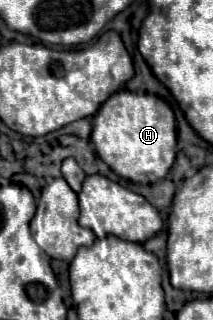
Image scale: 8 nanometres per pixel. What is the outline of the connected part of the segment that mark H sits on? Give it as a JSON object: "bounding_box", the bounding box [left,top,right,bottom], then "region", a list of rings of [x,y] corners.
{"bounding_box":[92,90,176,184],"region":[[[118,90],[94,115],[92,142],[98,156],[122,178],[150,184],[162,180],[176,156],[176,120],[169,104],[154,94]]]}

